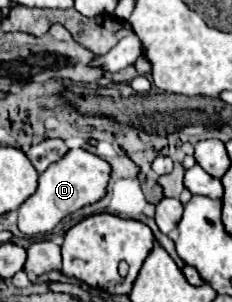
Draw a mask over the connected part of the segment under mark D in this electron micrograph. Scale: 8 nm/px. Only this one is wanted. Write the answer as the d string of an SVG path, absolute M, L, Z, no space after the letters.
M68 149L68 153L52 163L40 177L38 177L38 189L34 195L30 195L18 211L18 229L32 237L40 233L50 233L58 221L74 211L78 211L84 205L96 203L106 193L106 183L110 177L110 165L100 159L98 155L86 151L86 149Z

